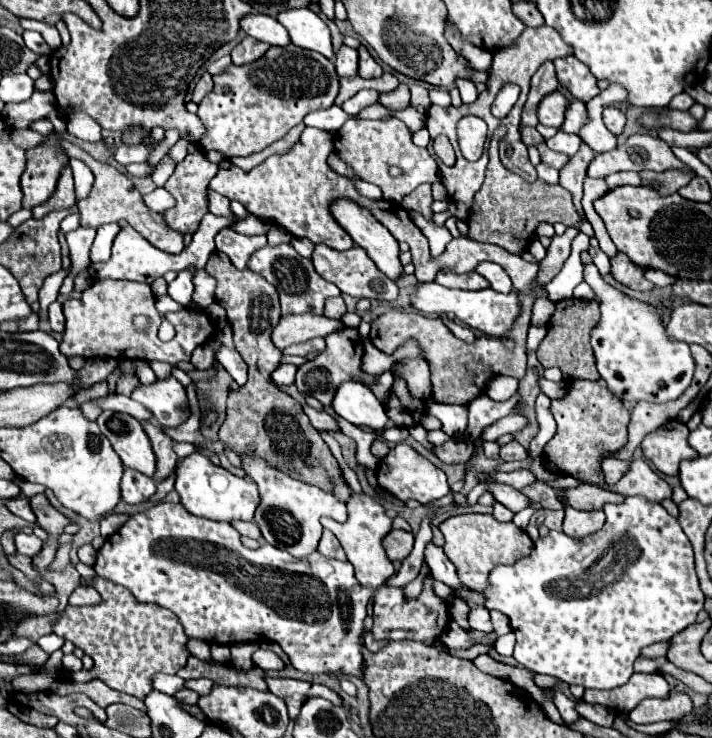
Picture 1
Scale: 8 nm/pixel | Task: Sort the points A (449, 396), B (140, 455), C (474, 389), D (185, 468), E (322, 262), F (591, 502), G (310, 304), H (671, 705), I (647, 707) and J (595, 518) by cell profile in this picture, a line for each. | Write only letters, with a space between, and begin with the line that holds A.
A C
B
D
E
F
G
H I
J

